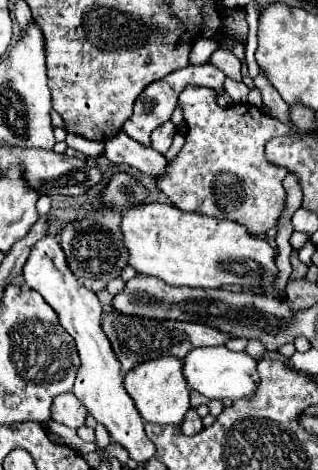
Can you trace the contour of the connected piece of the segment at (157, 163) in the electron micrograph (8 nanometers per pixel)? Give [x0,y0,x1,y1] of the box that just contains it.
[105,132,167,178]

